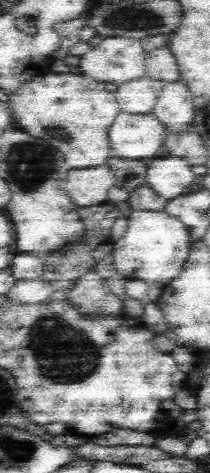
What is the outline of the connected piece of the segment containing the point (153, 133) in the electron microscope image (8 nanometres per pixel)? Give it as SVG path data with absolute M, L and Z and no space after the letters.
M120 112L108 129L109 153L121 159L142 159L162 153L164 126L150 114Z

